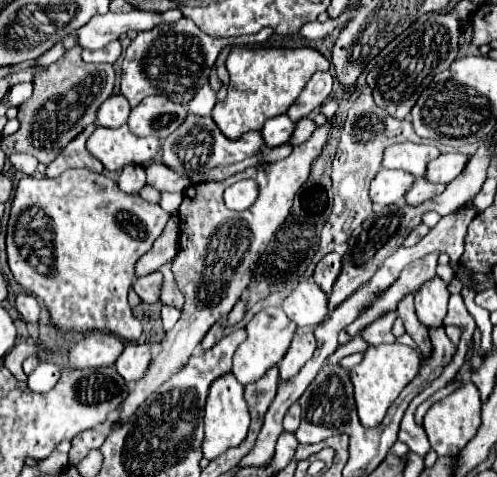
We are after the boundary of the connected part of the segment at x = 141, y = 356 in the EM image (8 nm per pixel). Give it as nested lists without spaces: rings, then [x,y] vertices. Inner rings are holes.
[[[130,342],[114,366],[126,382],[132,382],[132,380],[138,382],[146,374],[150,362],[152,362],[152,346]]]

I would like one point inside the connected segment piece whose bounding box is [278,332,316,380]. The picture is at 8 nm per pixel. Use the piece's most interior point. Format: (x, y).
(303, 346)

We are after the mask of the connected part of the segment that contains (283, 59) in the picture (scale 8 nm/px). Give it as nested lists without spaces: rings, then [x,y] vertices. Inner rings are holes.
[[[232,48],[226,60],[226,68],[230,72],[228,96],[214,106],[210,116],[214,118],[216,126],[226,138],[238,140],[242,134],[250,130],[262,130],[268,118],[286,112],[300,96],[312,74],[318,70],[328,70],[330,62],[312,48],[296,48],[296,50]]]

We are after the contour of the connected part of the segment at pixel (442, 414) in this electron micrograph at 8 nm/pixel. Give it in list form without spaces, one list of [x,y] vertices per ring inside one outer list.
[[[466,382],[460,390],[436,402],[424,416],[424,430],[438,456],[456,456],[476,436],[480,424],[480,392],[472,382]]]

